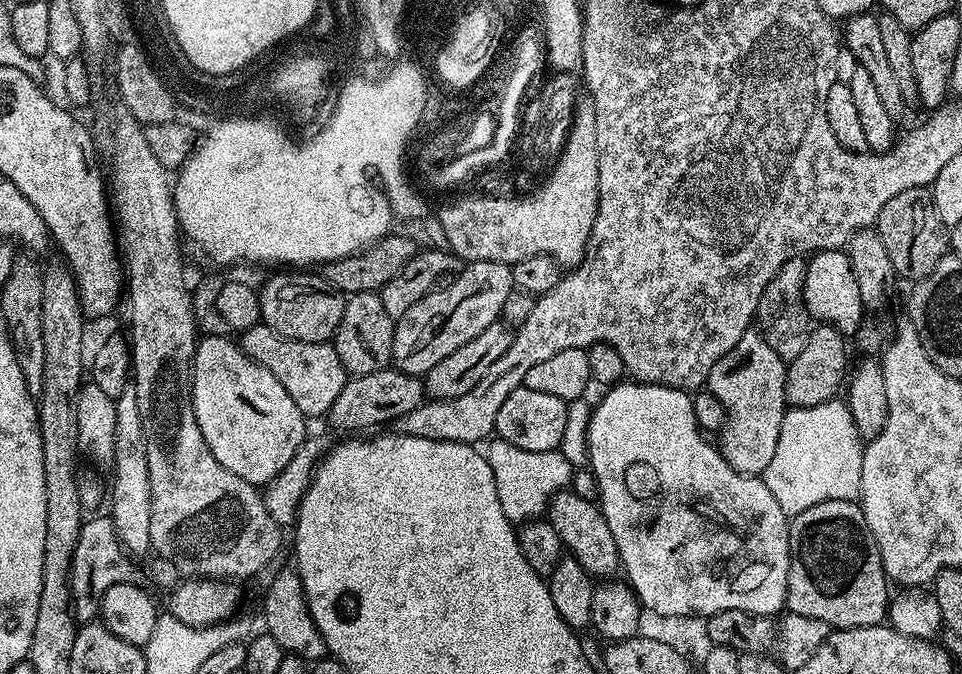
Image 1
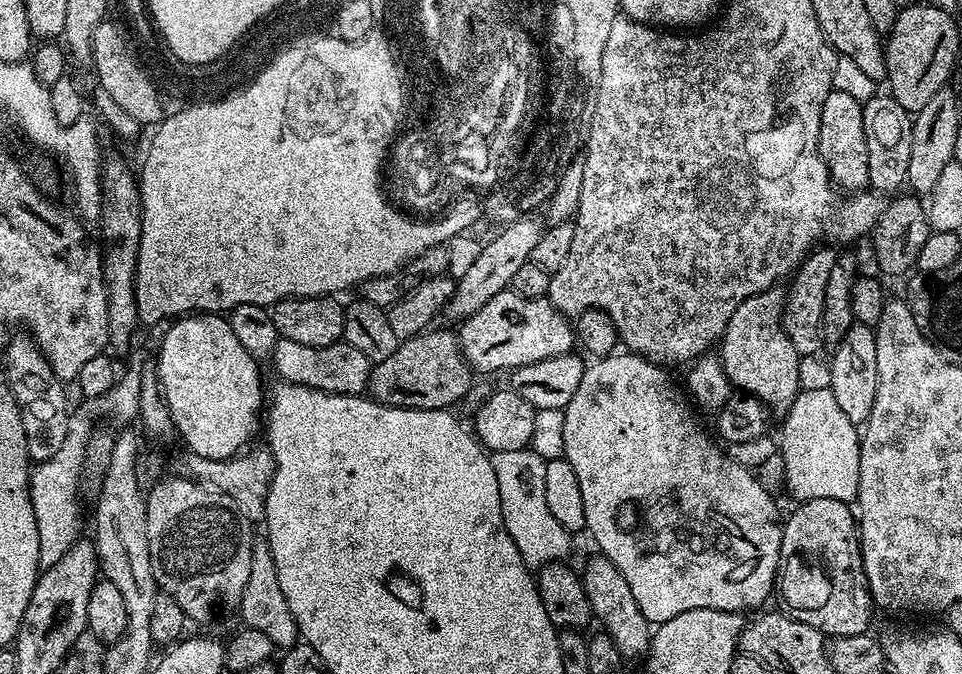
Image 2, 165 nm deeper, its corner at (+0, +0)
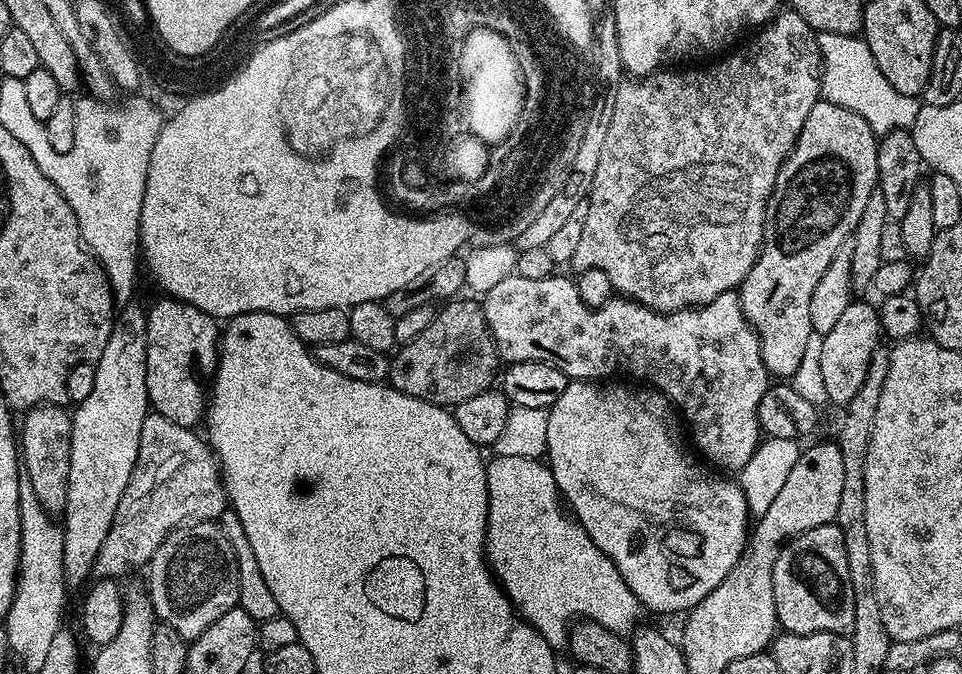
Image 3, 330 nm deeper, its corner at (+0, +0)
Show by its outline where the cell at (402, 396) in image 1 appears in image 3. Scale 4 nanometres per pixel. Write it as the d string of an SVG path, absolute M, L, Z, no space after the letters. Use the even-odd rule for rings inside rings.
M453 298L437 311L435 318L418 334L418 338L401 343L395 349L388 365L388 380L391 387L400 392L410 394L419 400L441 406L455 406L466 398L474 398L474 394L482 394L493 387L492 379L497 379L498 353L492 332L484 317L484 309L479 303L465 298Z

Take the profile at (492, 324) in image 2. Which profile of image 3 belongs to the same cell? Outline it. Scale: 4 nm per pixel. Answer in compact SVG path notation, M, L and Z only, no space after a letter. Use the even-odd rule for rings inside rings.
M513 274L502 278L502 282L498 282L498 286L494 286L494 290L483 293L482 307L484 309L484 317L488 323L488 329L492 332L492 337L496 343L496 351L501 361L513 364L530 362L531 360L546 362L550 366L565 372L568 375L569 381L590 380L593 382L604 382L612 377L628 378L624 376L633 376L636 379L633 381L647 382L651 387L663 392L672 401L673 405L678 409L687 431L690 433L691 443L693 440L700 447L701 453L699 452L699 455L709 465L715 466L720 470L728 470L724 468L739 470L745 468L750 462L756 445L762 439L760 423L758 422L758 402L762 402L762 394L766 394L766 390L770 387L770 377L766 366L762 362L762 350L760 349L758 334L750 327L747 318L744 317L739 295L735 291L718 294L718 298L714 298L709 304L683 308L677 312L656 312L652 308L642 306L636 300L627 298L613 298L607 300L602 306L588 308L586 302L582 302L582 298L578 294L575 279L570 278L570 280L567 280L566 277L559 276L559 274L553 274L546 278L522 278Z

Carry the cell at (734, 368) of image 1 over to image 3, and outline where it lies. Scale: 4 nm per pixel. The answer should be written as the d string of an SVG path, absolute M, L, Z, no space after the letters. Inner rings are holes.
M821 98L816 101L810 114L806 114L806 122L796 135L791 152L785 155L776 169L776 185L768 195L764 219L764 242L760 245L760 254L750 274L746 274L738 289L744 317L760 339L762 362L769 377L790 378L801 365L806 342L813 333L810 297L814 295L814 286L818 286L826 266L830 266L830 258L838 254L838 246L849 243L866 207L866 200L877 185L877 145L878 136L862 115Z

